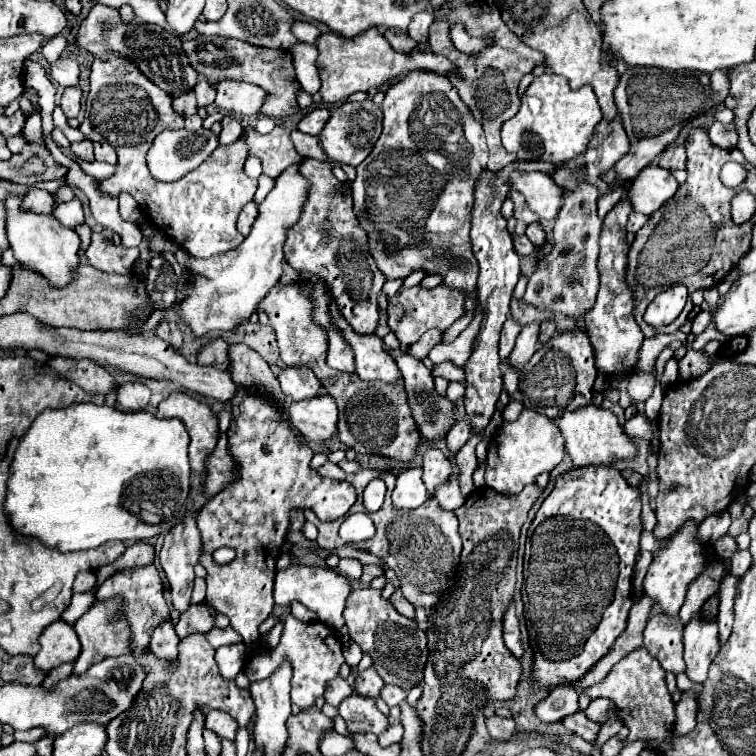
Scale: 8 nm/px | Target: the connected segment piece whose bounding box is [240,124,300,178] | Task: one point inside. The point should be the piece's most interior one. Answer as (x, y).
(275, 150)

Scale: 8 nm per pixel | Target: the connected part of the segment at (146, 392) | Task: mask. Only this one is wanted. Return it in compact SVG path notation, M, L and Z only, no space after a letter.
M124 382L118 386L120 410L144 410L150 400L150 388L144 382Z

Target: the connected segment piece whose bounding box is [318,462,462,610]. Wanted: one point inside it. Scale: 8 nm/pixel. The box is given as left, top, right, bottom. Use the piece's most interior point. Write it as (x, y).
(422, 546)

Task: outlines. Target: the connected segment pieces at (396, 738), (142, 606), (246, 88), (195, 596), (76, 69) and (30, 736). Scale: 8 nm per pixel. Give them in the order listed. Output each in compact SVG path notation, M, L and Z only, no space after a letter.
M394 724L394 726L390 726L384 734L380 734L378 736L378 740L380 740L380 746L390 746L390 744L394 744L394 742L400 742L402 740L402 724Z
M154 564L150 566L134 566L134 568L124 568L124 570L118 570L116 574L112 574L96 592L96 598L98 602L106 602L110 598L122 598L122 606L120 606L120 612L122 612L122 618L128 622L130 626L130 632L132 632L132 638L130 638L130 648L136 656L148 652L148 644L150 644L150 636L152 632L162 626L168 618L170 618L170 610L164 602L164 596L162 596L162 580L158 576L158 570Z
M224 80L216 84L214 88L218 92L216 104L228 112L246 114L246 116L260 114L260 108L266 102L266 92L254 84Z
M196 577L193 583L192 602L204 602L205 597L206 597L205 579Z
M58 58L52 66L50 66L50 78L68 88L68 86L78 86L80 82L80 66L74 58Z
M36 726L36 728L30 728L30 730L16 730L14 732L14 738L16 740L20 740L20 742L38 742L42 736L46 736L46 732L44 732L44 728L40 728L40 726Z

